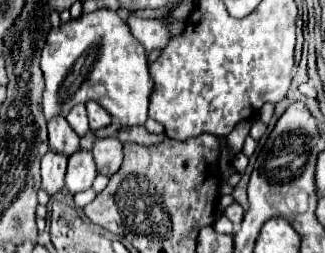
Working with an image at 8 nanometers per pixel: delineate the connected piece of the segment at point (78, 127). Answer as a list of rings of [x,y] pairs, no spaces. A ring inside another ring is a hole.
[[[83,103],[75,105],[75,107],[69,111],[67,121],[69,121],[69,125],[73,127],[73,131],[75,131],[79,137],[83,137],[83,135],[89,131],[89,123],[87,123],[87,111],[85,111],[85,105],[83,105]]]

